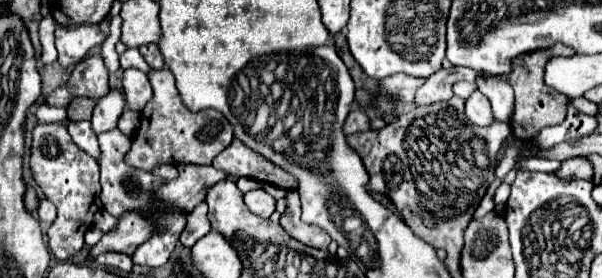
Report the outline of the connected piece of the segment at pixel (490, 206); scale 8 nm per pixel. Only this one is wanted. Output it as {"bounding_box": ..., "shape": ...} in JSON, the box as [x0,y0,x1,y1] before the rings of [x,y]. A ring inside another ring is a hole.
{"bounding_box":[475,178,503,219],"shape":[[[496,178],[491,185],[489,185],[486,194],[483,197],[483,201],[481,201],[481,205],[479,205],[479,209],[475,211],[475,217],[477,219],[481,219],[485,213],[489,213],[494,210],[495,204],[493,201],[493,197],[495,194],[496,189],[501,185],[503,182],[502,179]]]}

